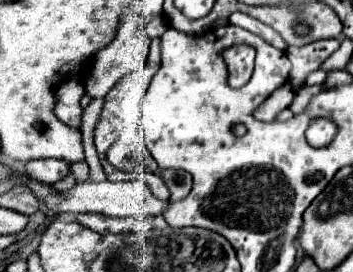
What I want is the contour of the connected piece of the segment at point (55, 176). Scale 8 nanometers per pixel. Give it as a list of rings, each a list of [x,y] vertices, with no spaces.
[[[35,159],[25,165],[25,175],[37,183],[53,185],[69,175],[69,163],[59,159]]]

